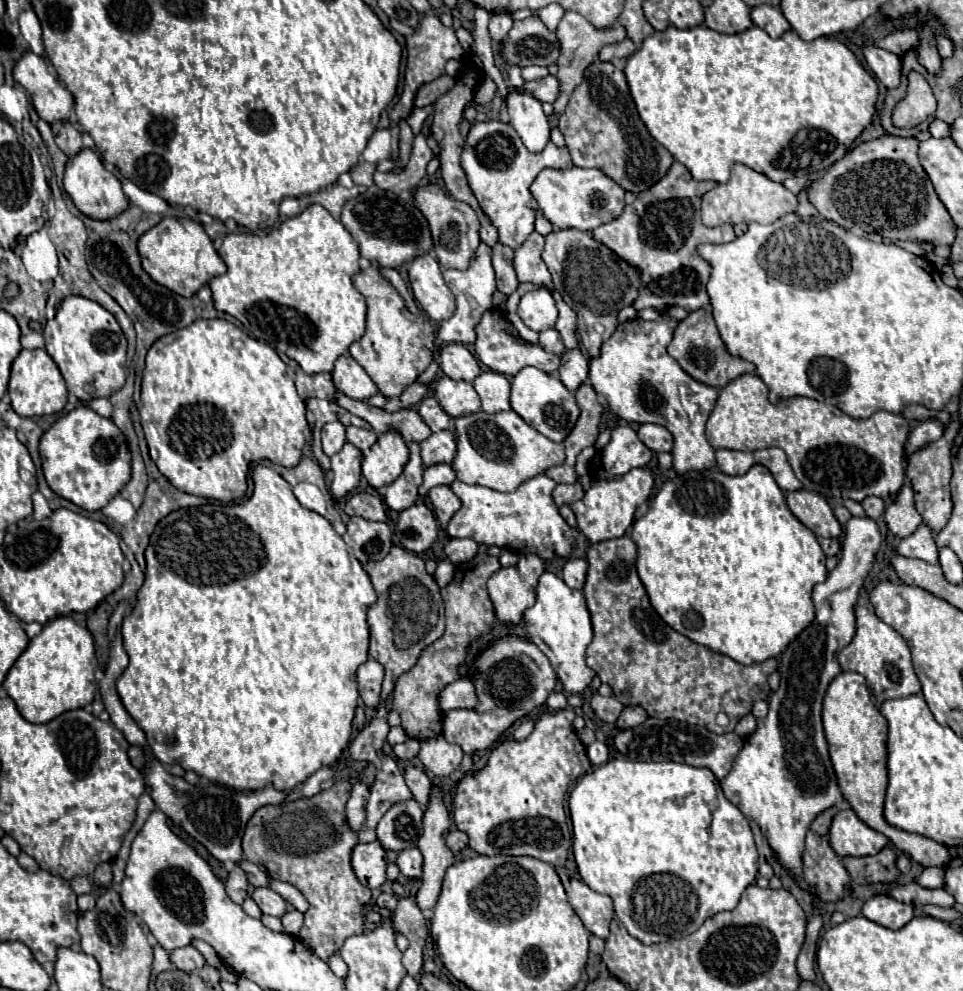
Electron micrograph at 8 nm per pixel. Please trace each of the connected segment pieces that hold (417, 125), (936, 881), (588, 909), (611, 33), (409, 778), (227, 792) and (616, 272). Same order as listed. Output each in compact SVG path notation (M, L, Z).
M428 105L424 108L415 107L411 115L406 119L407 123L410 125L414 135L417 135L424 124L424 121L434 110L433 105Z
M930 867L924 869L924 873L918 879L918 885L923 888L940 888L944 885L944 869L942 867Z
M572 879L570 891L568 891L568 901L570 901L572 909L576 911L576 915L584 923L584 927L592 935L596 935L600 939L608 939L608 933L610 933L608 927L614 917L612 899L608 895L592 891L580 879Z
M566 11L564 17L560 19L558 29L556 29L556 37L560 41L560 57L556 61L558 63L558 75L556 77L560 81L560 97L554 101L554 111L562 113L566 103L568 103L568 99L570 99L570 95L572 95L572 91L574 91L574 87L580 85L580 81L584 79L586 67L594 63L596 55L600 53L600 49L604 45L612 45L616 41L624 41L626 39L626 29L620 23L616 23L612 27L606 27L606 29L598 29L592 23L588 23L580 13Z
M408 767L408 769L404 771L404 779L406 779L406 785L410 787L414 799L416 799L422 807L426 807L428 801L430 801L430 791L432 791L432 787L434 787L434 783L432 783L432 779L426 775L426 771L416 769L416 767Z
M150 759L144 769L144 781L152 787L152 799L162 813L166 813L176 825L188 835L202 843L218 861L240 863L242 857L242 835L252 813L262 805L278 805L284 799L284 791L266 787L262 791L234 791L230 787L202 779L198 785L186 783L182 777L170 775L160 761Z
M556 229L546 235L546 247L542 259L548 265L556 287L564 301L576 311L580 327L580 343L586 347L590 357L600 353L600 345L616 331L616 315L622 307L634 303L640 285L638 269L622 261L606 245L592 239L590 233L580 229Z

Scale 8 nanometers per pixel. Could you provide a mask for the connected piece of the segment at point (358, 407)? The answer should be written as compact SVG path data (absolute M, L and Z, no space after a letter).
M336 393L336 403L344 409L348 409L352 415L368 421L372 425L372 429L382 435L386 431L396 431L402 435L402 439L406 443L410 441L424 441L432 431L428 429L428 425L420 419L416 409L402 409L396 413L386 413L384 409L372 407L366 401L356 401L350 399L342 393Z

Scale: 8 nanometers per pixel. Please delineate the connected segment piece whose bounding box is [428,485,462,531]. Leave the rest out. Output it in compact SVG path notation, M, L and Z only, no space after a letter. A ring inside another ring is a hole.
M438 485L434 487L430 493L428 493L430 501L432 501L432 507L434 507L434 513L436 513L436 519L440 523L440 527L446 531L448 527L448 521L452 519L452 515L460 509L460 499L452 493L452 489L448 485Z

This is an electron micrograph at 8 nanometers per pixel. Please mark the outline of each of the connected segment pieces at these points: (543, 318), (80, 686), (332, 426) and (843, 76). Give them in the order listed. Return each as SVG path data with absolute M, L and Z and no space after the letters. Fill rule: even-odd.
M534 289L534 291L528 291L520 299L518 315L526 327L540 333L540 331L554 327L558 311L556 311L556 303L552 295L548 293L548 289Z
M56 617L44 625L40 635L30 639L30 645L8 671L2 687L14 699L26 721L48 723L66 711L80 709L94 701L94 669L96 653L90 631L80 627L72 617Z
M332 421L322 427L322 447L328 457L336 455L344 443L346 443L346 427L340 421Z
M698 25L694 29L668 27L666 31L656 31L652 37L644 39L642 47L636 53L632 53L626 59L624 73L626 73L626 79L628 79L630 93L634 97L636 109L640 113L640 119L648 127L650 135L658 143L662 143L674 155L676 161L686 165L688 171L692 173L692 177L698 179L698 181L710 179L710 181L726 183L728 177L730 177L730 167L734 163L744 163L750 169L764 173L772 181L784 181L784 179L794 177L794 175L808 177L808 175L814 175L814 173L822 173L822 171L830 169L840 157L844 157L844 153L852 147L856 137L860 137L860 133L872 123L872 119L876 115L876 103L878 103L876 79L860 65L856 55L838 39L820 37L820 39L814 39L814 41L802 41L794 31L786 31L782 37L772 39L764 29L760 29L756 25L742 31L742 33L734 33L734 35L724 35L724 33L712 31L706 25Z

